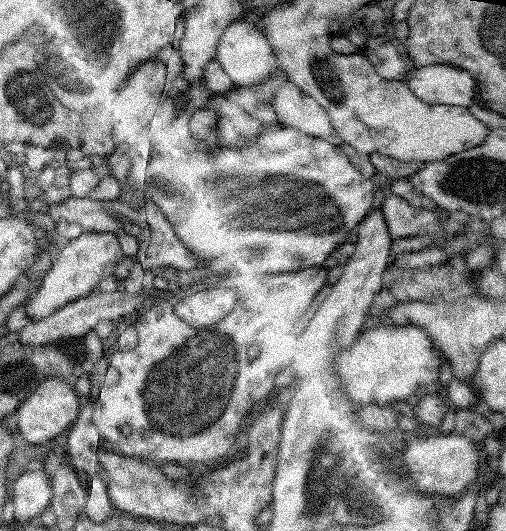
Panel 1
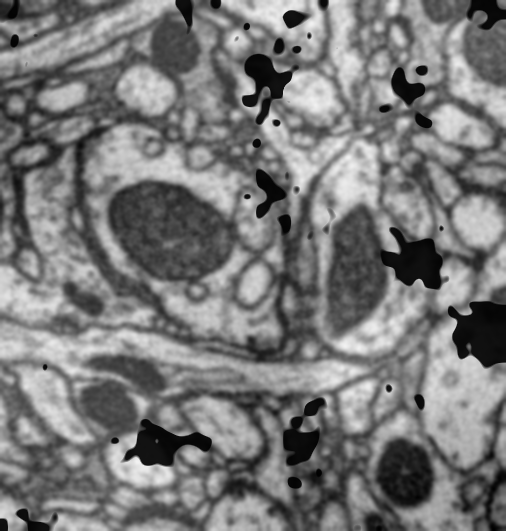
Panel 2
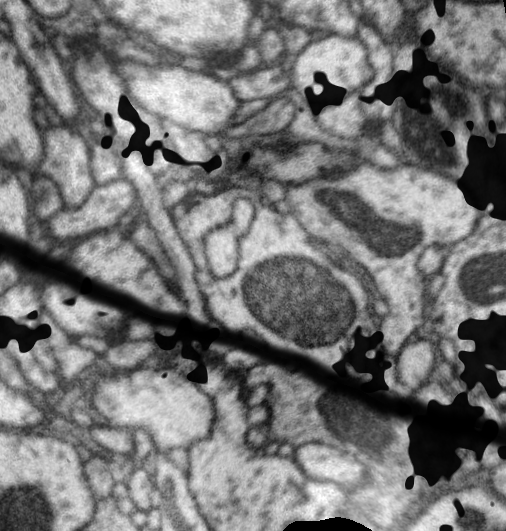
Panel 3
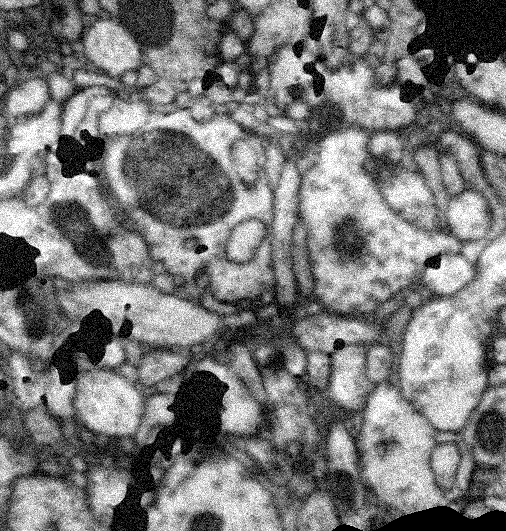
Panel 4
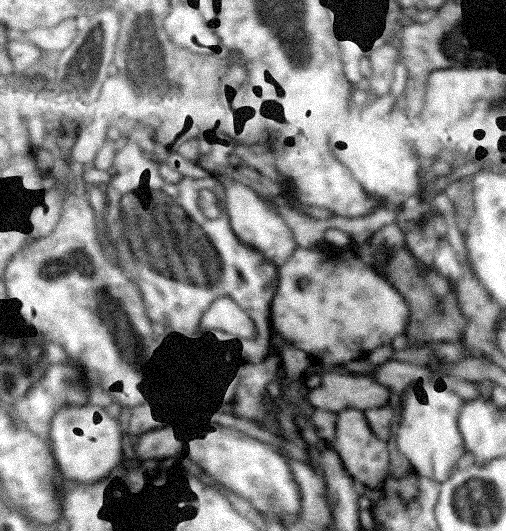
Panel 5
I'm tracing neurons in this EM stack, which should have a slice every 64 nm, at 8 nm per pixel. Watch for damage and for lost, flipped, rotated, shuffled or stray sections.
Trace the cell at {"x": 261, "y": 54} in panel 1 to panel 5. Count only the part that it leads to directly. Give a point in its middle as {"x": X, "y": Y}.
{"x": 446, "y": 262}

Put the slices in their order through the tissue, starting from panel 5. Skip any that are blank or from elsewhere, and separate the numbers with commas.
5, 3, 4, 2, 1

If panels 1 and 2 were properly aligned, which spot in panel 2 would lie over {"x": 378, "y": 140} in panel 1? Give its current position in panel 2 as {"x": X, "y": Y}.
{"x": 441, "y": 361}

